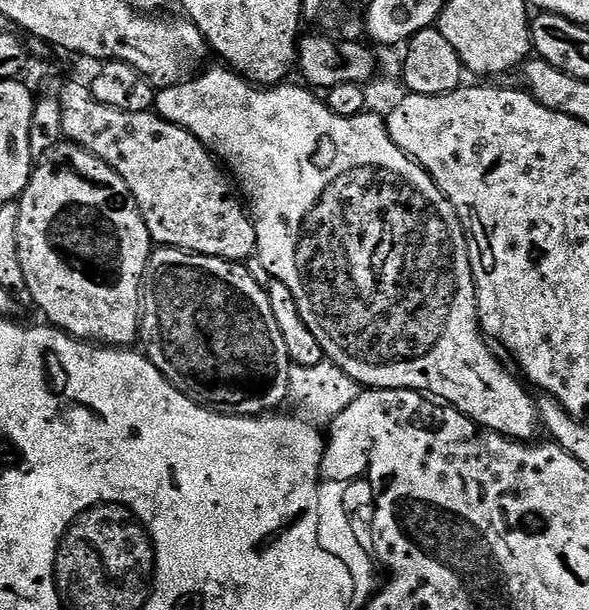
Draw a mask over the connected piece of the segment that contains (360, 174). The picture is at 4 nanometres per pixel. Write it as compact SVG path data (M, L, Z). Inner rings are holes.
M216 64L213 70L208 70L205 74L199 74L176 86L163 87L156 95L155 113L196 137L227 167L238 186L240 181L239 189L245 199L252 194L246 202L250 207L251 220L256 227L256 256L260 258L271 279L285 284L286 288L290 289L290 296L294 296L294 304L298 304L298 316L302 316L306 328L314 332L314 340L322 344L325 359L352 377L361 387L373 390L414 390L454 407L477 426L493 430L504 438L525 444L531 443L535 439L532 437L536 433L539 435L542 430L540 411L534 398L532 402L531 396L524 391L523 386L492 355L491 348L487 346L489 343L480 329L480 314L476 311L476 285L468 255L468 237L464 235L464 229L450 200L436 187L435 180L394 144L394 140L388 134L385 119L370 112L343 118L336 115L323 101L316 102L315 96L312 95L315 93L303 85L300 87L281 84L261 88L245 81L235 70L220 64ZM280 154L292 154L292 182L288 182L288 178L280 174L280 170L288 166L288 162L284 162Z

